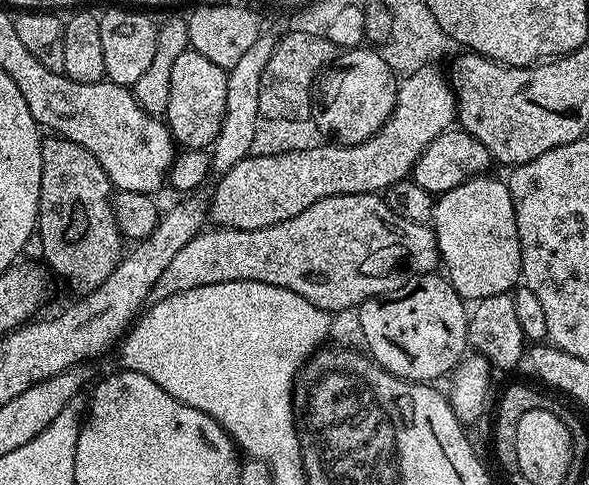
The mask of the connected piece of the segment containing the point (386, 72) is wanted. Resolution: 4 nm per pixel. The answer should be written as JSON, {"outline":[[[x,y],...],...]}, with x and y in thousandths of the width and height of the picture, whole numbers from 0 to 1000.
{"outline":[[[633,95],[581,105],[569,132],[559,216],[545,202],[533,204],[528,247],[552,278],[547,282],[576,297],[608,297],[637,278],[667,233],[677,165],[652,113]]]}

